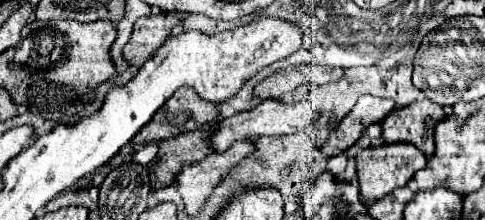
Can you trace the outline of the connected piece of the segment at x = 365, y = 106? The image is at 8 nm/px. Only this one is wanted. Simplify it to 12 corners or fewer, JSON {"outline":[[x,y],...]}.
{"outline":[[362,95],[328,135],[322,153],[352,147],[368,125],[394,109],[390,99]]}

